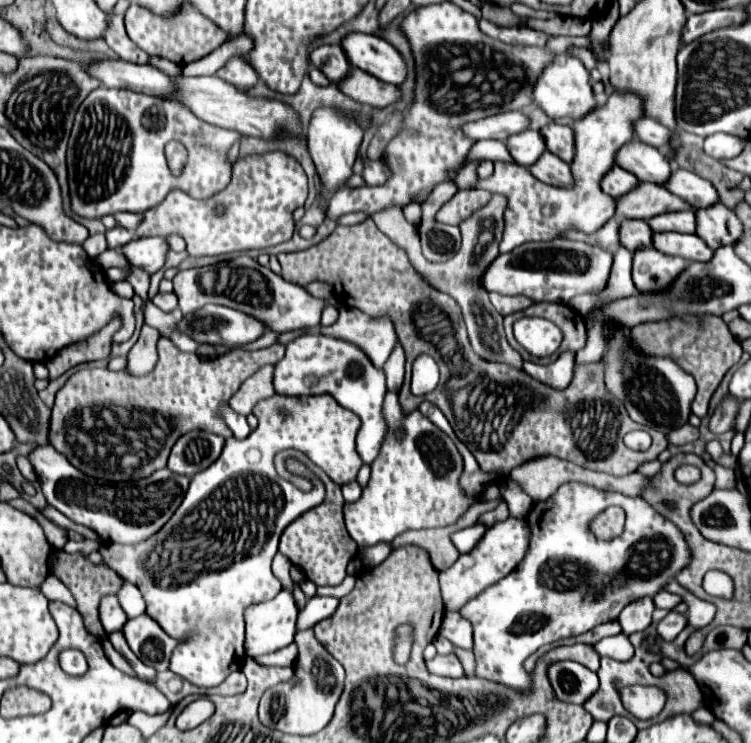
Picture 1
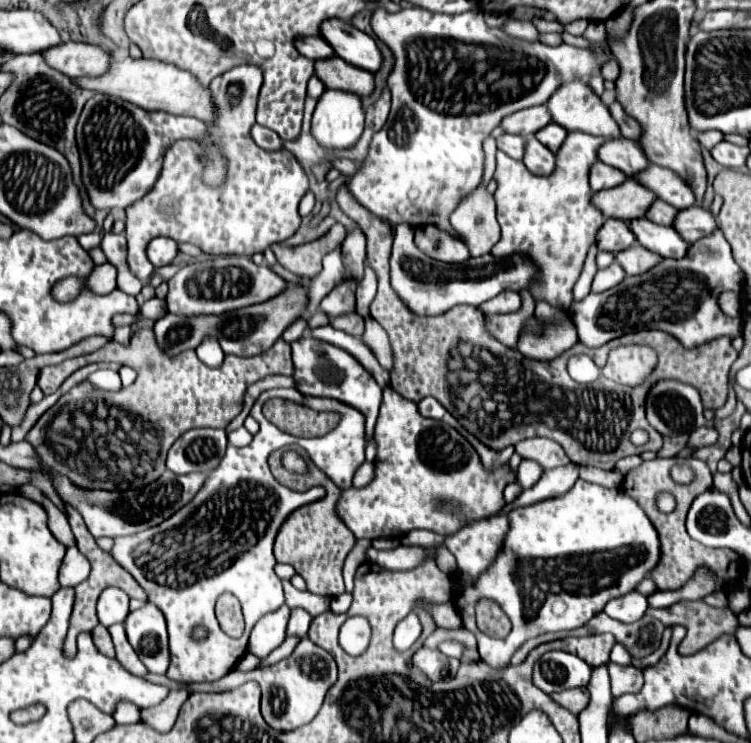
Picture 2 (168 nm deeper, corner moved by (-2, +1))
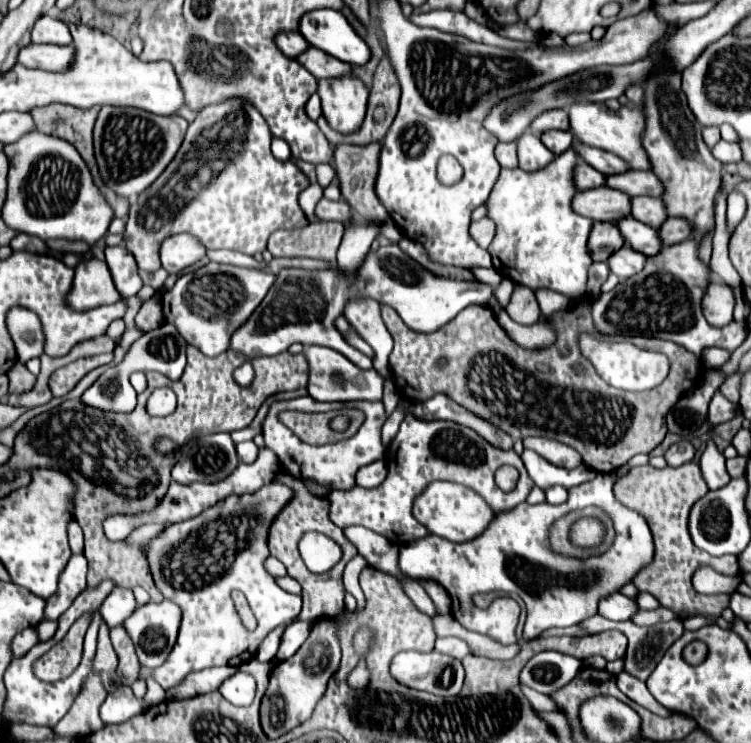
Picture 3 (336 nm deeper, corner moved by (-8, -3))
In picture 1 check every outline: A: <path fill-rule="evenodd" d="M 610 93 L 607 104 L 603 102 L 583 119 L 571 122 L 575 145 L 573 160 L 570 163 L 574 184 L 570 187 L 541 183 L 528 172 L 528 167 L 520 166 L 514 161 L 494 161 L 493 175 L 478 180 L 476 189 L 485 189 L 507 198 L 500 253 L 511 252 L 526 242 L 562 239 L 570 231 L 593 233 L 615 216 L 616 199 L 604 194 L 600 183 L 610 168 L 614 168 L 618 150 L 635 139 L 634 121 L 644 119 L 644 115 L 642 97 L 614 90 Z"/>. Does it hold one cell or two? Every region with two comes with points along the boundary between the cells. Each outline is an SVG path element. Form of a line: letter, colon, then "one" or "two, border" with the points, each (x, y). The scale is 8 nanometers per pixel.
A: one

